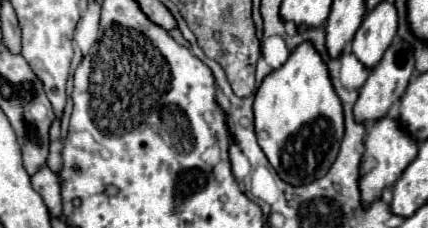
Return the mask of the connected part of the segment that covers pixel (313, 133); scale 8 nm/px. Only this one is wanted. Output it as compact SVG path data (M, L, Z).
M301 43L287 63L267 75L255 93L255 135L277 175L295 187L321 179L339 153L343 107L333 91L327 67L311 43Z

